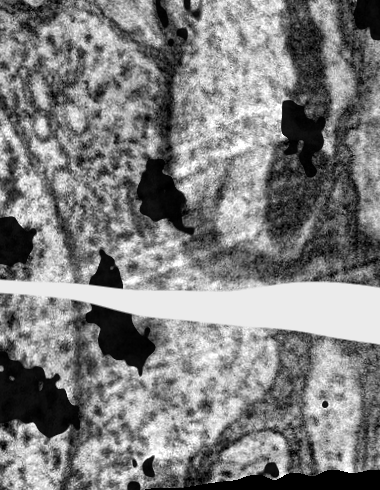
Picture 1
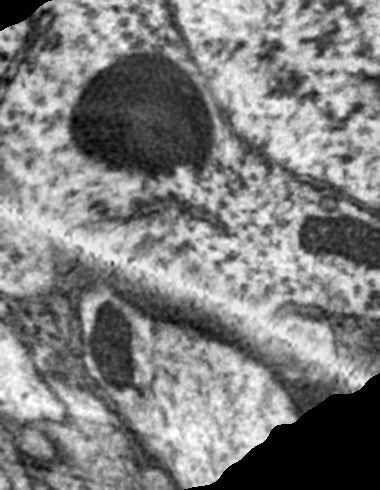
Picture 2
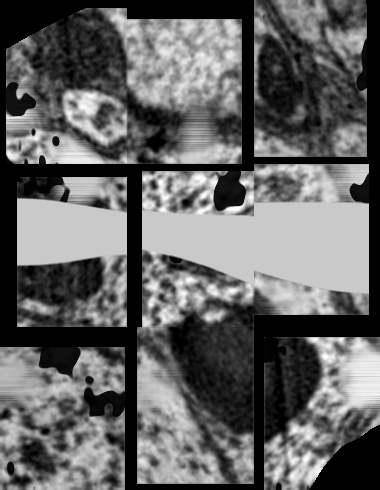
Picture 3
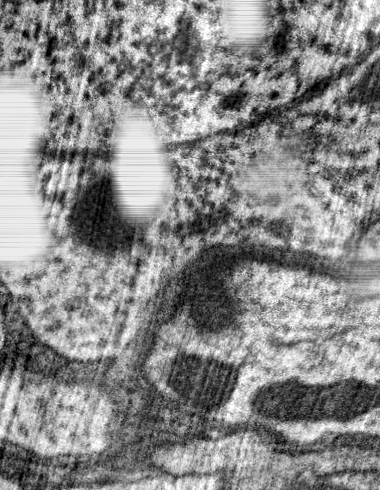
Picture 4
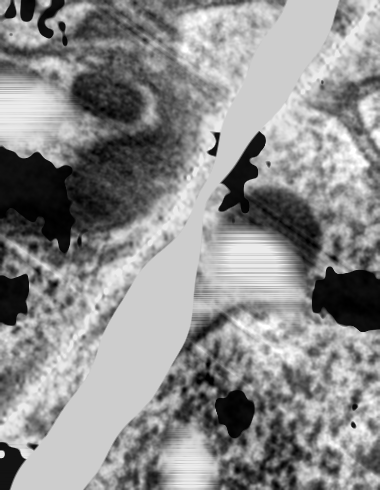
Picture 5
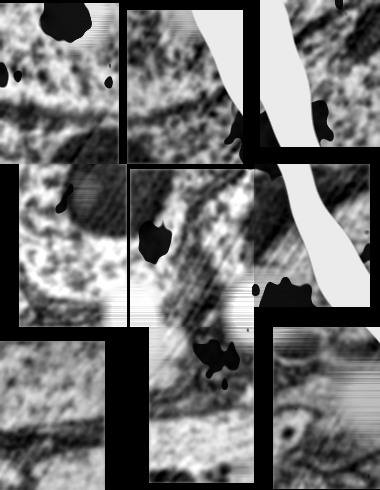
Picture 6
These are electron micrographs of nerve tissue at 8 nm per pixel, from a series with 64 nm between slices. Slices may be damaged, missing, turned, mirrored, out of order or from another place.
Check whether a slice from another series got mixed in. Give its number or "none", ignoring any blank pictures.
none

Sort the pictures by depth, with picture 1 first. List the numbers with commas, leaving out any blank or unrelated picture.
1, 4, 5, 6, 2, 3

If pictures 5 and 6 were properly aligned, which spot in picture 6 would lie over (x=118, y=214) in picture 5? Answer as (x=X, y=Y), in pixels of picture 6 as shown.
(x=237, y=216)

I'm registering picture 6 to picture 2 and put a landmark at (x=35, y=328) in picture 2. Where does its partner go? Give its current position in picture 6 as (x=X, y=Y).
(x=232, y=383)

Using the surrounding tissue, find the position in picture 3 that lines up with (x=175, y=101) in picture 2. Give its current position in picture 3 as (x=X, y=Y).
(x=222, y=378)

